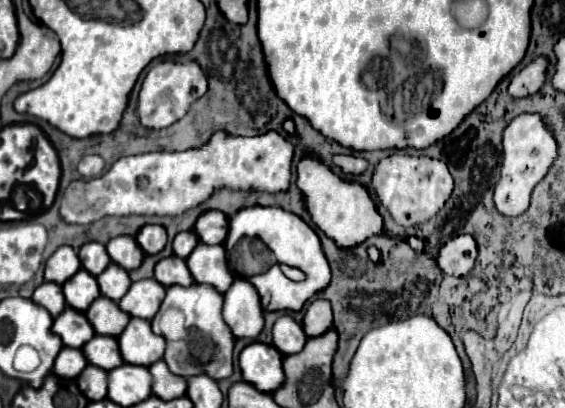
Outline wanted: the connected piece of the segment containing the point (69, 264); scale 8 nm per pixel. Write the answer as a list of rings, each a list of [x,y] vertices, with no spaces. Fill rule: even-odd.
[[[64,245],[64,247],[58,247],[58,249],[52,253],[52,257],[46,261],[44,279],[62,285],[62,283],[68,281],[78,269],[80,269],[78,255],[74,253],[72,247]]]

